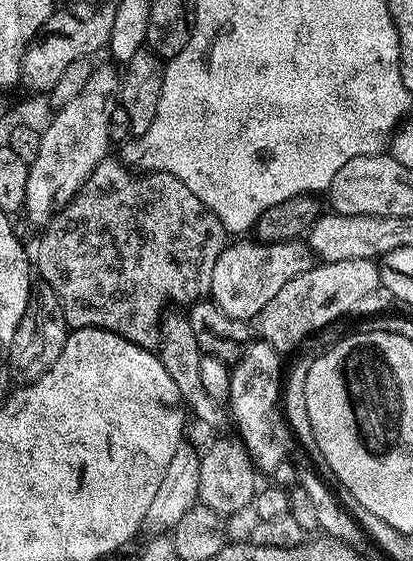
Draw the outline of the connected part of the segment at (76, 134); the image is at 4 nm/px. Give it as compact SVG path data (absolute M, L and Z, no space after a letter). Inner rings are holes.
M113 63L94 64L94 69L88 77L88 82L81 89L80 94L69 97L66 104L61 109L55 111L51 125L42 132L42 141L40 142L40 154L36 154L36 162L29 164L30 173L28 174L28 186L26 187L25 209L31 212L36 219L41 222L49 221L54 215L56 209L65 204L67 200L75 196L80 190L80 186L88 178L88 174L99 164L100 161L107 159L106 152L112 147L110 138L110 119L112 110L119 108L119 85L120 72Z

